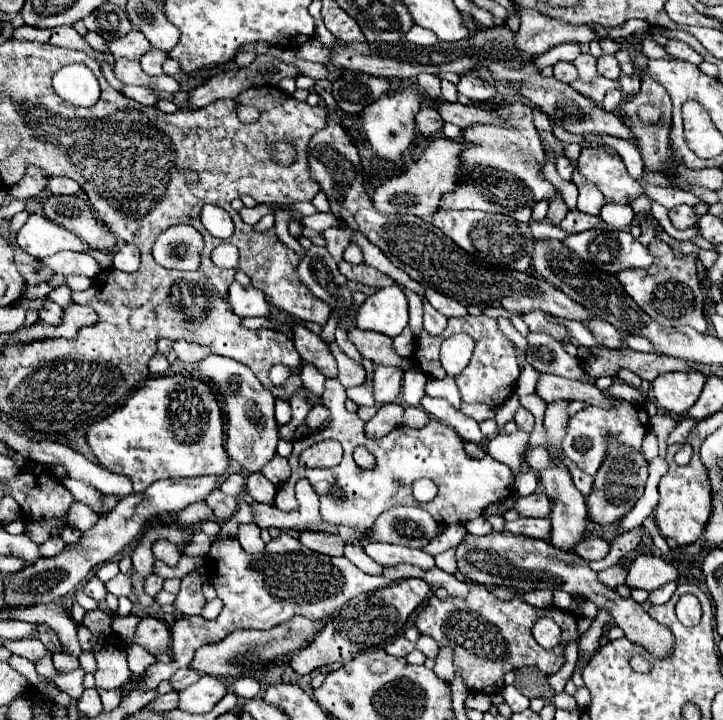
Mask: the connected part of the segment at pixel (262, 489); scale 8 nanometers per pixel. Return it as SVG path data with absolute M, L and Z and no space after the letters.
M259 472L249 474L249 478L245 482L245 490L255 502L267 502L267 504L271 504L275 500L275 492L277 492L275 486Z

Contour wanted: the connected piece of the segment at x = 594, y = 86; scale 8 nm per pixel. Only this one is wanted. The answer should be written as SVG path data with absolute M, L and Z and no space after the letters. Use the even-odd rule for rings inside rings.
M597 76L591 84L583 84L581 80L575 80L571 86L573 86L577 92L581 92L583 96L591 98L595 104L601 104L601 102L603 102L603 96L605 96L609 90L621 88L619 82L607 80L607 78L603 78L603 76Z

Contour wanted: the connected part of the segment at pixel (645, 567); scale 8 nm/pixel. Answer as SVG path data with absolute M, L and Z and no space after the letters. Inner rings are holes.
M641 554L629 566L627 586L655 590L671 580L677 580L677 568L671 562L659 556Z

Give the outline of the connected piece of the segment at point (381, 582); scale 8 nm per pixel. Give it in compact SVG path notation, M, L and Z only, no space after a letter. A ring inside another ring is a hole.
M281 532L277 538L273 538L265 546L265 550L259 554L247 554L241 548L239 540L235 538L215 540L209 552L209 578L217 590L217 596L225 604L221 614L215 620L205 620L197 616L183 616L175 620L175 624L171 626L173 662L151 664L145 670L145 676L141 680L127 682L125 694L131 694L133 690L143 690L143 692L155 690L157 684L161 680L169 680L177 668L189 666L197 648L205 644L215 644L237 628L269 630L273 626L289 622L297 614L307 616L309 620L323 620L327 616L333 616L337 610L341 610L341 606L347 604L351 598L389 586L391 582L401 578L421 578L429 582L433 588L443 586L453 596L467 594L467 582L459 582L455 576L439 570L437 566L431 570L423 570L413 564L397 564L397 566L385 568L383 574L379 576L371 576L361 572L345 556L333 558L333 556L325 556L319 552L311 552L309 548L303 548L303 544L287 532Z

